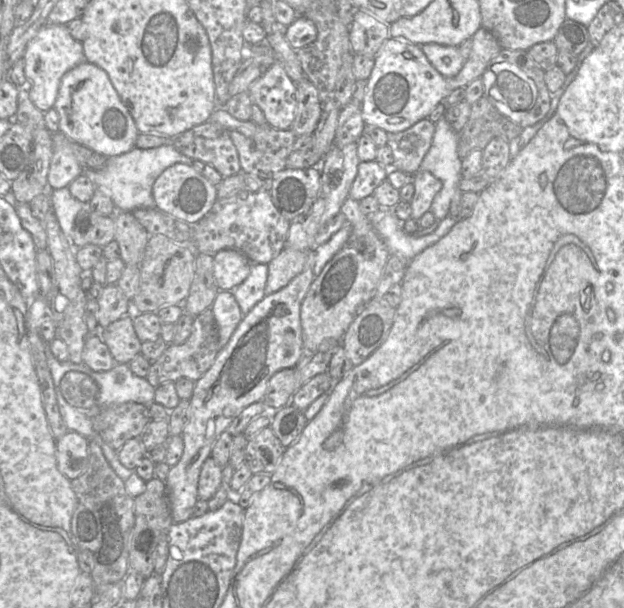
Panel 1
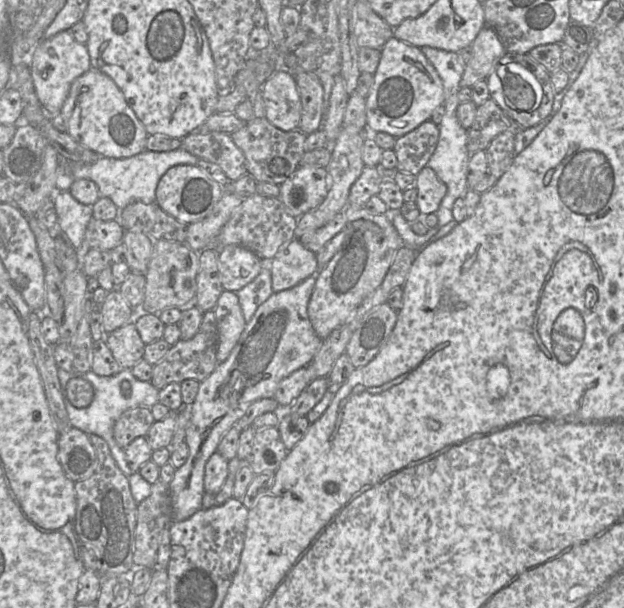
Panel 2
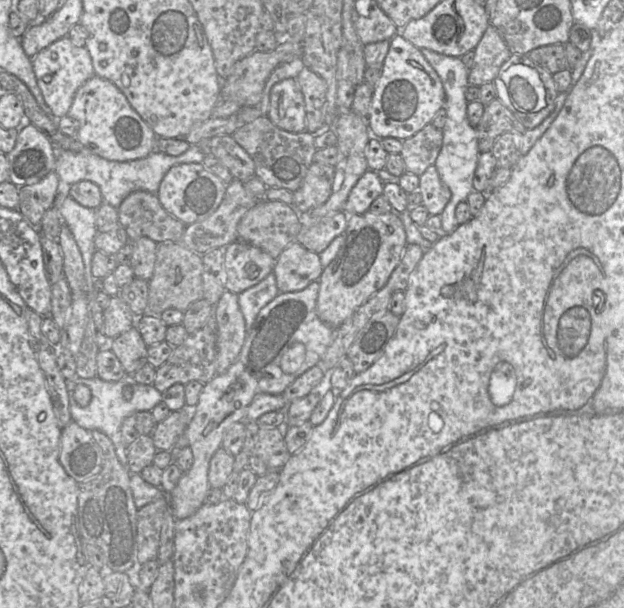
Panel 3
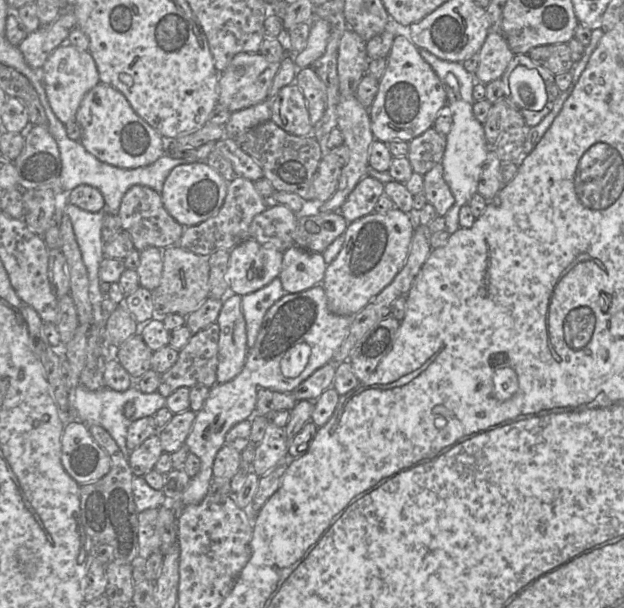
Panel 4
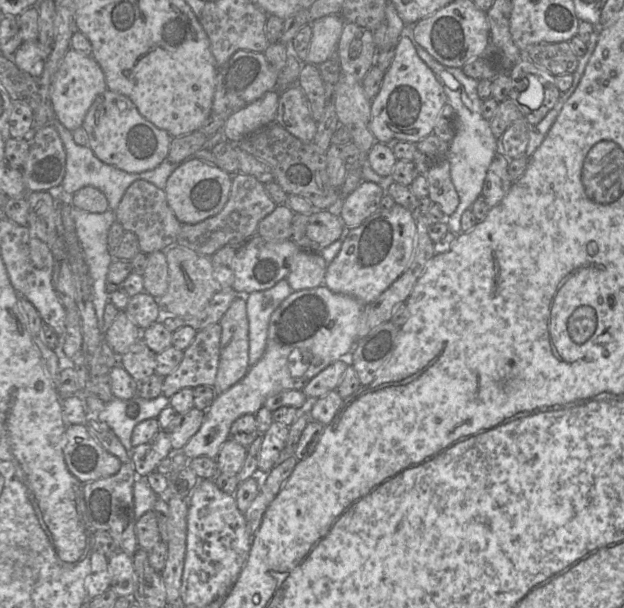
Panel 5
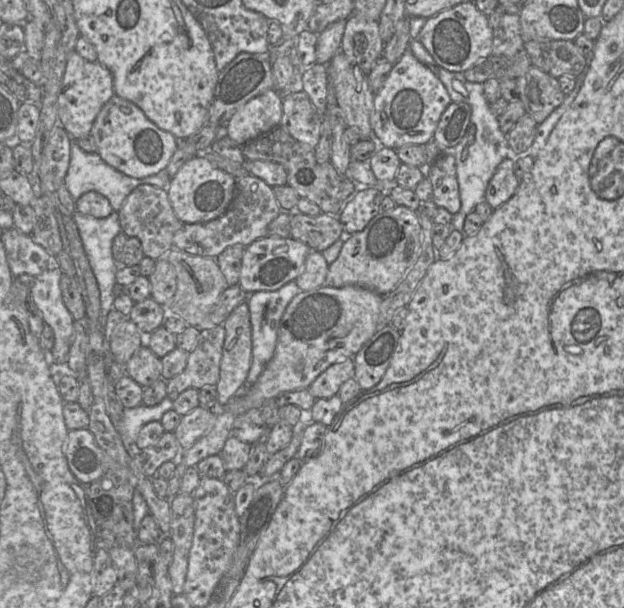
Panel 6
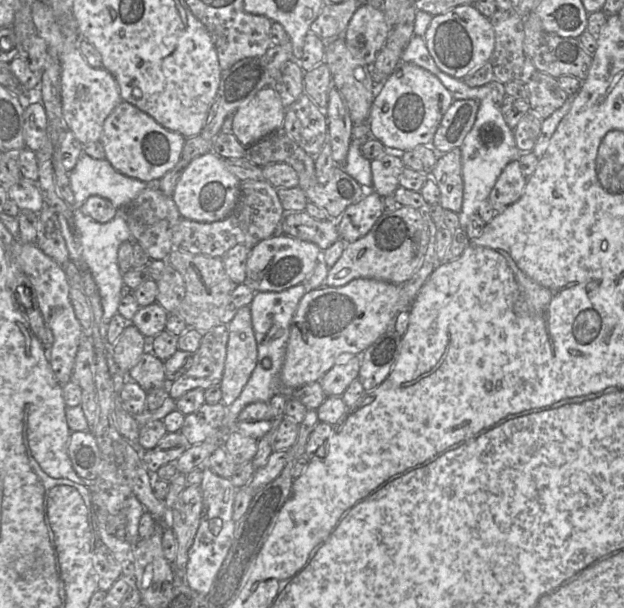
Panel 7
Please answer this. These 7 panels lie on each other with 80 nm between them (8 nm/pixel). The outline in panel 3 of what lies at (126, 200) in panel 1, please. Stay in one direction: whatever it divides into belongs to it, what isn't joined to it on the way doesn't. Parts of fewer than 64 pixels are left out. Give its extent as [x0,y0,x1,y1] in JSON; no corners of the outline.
[55,145,206,209]

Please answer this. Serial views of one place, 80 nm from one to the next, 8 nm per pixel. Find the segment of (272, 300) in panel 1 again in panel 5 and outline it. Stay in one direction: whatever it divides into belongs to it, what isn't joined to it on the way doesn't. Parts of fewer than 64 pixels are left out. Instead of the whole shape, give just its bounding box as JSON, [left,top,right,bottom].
[181,285,364,459]

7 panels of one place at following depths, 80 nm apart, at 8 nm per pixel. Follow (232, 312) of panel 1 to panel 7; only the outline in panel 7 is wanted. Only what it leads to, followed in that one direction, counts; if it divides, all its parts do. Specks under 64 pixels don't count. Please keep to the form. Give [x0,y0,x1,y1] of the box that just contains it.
[220,306,257,407]

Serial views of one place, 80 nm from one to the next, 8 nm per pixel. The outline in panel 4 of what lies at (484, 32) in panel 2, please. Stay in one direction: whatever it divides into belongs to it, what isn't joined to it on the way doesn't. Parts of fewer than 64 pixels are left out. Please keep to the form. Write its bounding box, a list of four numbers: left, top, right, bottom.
[474,31,515,85]

